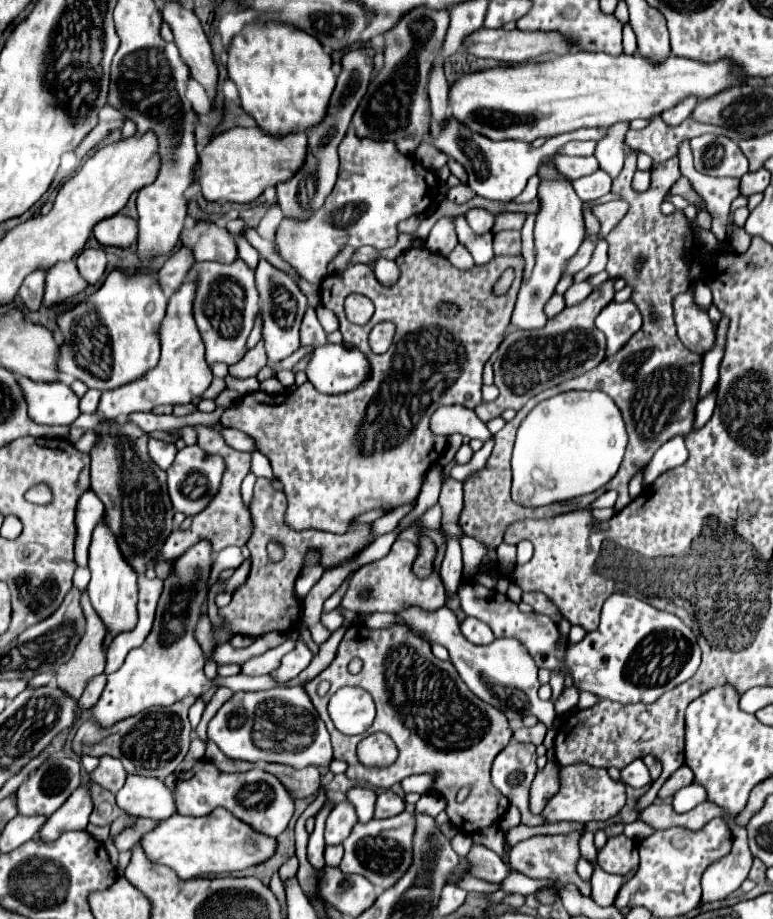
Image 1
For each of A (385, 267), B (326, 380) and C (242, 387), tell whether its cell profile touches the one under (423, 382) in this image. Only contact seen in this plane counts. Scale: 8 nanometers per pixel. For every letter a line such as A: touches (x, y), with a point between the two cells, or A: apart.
A: touches (387, 285)
B: touches (352, 388)
C: touches (251, 392)

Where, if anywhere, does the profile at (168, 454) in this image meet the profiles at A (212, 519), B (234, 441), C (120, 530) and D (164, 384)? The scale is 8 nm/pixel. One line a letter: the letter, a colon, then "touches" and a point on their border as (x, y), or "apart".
A: apart
B: apart
C: touches (152, 458)
D: apart

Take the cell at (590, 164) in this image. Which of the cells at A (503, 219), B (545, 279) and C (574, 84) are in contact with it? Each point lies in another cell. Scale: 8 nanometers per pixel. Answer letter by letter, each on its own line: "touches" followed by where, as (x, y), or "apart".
A: apart
B: touches (558, 170)
C: apart

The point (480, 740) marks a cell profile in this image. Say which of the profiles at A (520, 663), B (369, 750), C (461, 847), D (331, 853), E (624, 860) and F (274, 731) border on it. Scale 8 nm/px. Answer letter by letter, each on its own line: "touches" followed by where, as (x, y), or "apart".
A: touches (478, 696)
B: touches (396, 752)
C: touches (463, 832)
D: apart
E: apart
F: touches (321, 720)

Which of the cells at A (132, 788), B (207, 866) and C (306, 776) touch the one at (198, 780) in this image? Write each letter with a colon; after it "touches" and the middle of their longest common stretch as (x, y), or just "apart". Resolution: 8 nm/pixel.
A: touches (174, 801)
B: touches (233, 816)
C: touches (277, 780)

